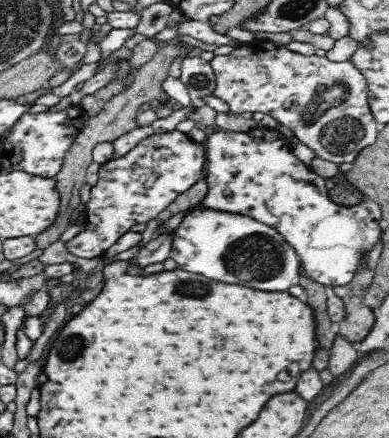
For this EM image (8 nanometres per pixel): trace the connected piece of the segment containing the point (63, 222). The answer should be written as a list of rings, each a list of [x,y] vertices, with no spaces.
[[[172,40],[167,46],[159,47],[157,53],[145,65],[136,69],[133,83],[129,86],[129,89],[122,91],[115,97],[111,97],[111,100],[107,101],[107,103],[101,104],[103,110],[99,115],[91,117],[87,121],[86,127],[79,133],[79,136],[71,144],[69,152],[65,155],[61,170],[54,177],[56,188],[60,193],[59,211],[56,221],[44,233],[39,233],[34,237],[37,248],[45,249],[48,245],[55,243],[65,229],[71,226],[72,219],[77,215],[77,212],[83,208],[83,204],[79,200],[79,189],[86,182],[85,171],[87,171],[91,162],[94,161],[92,159],[94,147],[99,143],[112,142],[117,137],[121,137],[141,127],[137,122],[140,107],[160,95],[162,91],[161,81],[167,77],[172,62],[178,60],[179,53],[183,53],[183,49],[185,49],[181,44]]]

